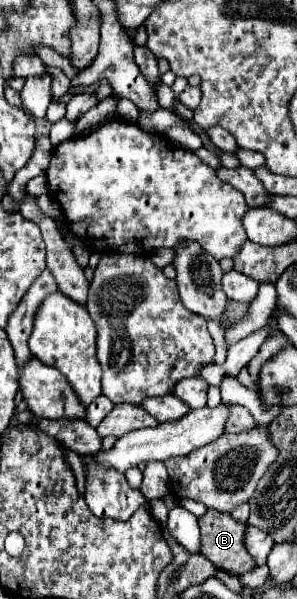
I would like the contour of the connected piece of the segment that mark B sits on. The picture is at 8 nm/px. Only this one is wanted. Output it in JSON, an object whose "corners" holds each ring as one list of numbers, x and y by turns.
{"corners":[[207,510,199,518,201,528,201,554,209,558,215,568,241,576,255,568,255,560,245,548,247,522,231,518,231,514,219,510]]}

